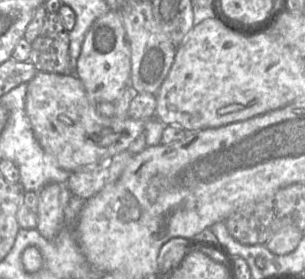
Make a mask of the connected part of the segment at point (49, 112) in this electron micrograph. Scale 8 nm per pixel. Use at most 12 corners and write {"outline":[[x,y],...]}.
{"outline":[[37,72],[25,110],[70,173],[128,150],[147,120],[104,117],[75,74]]}

